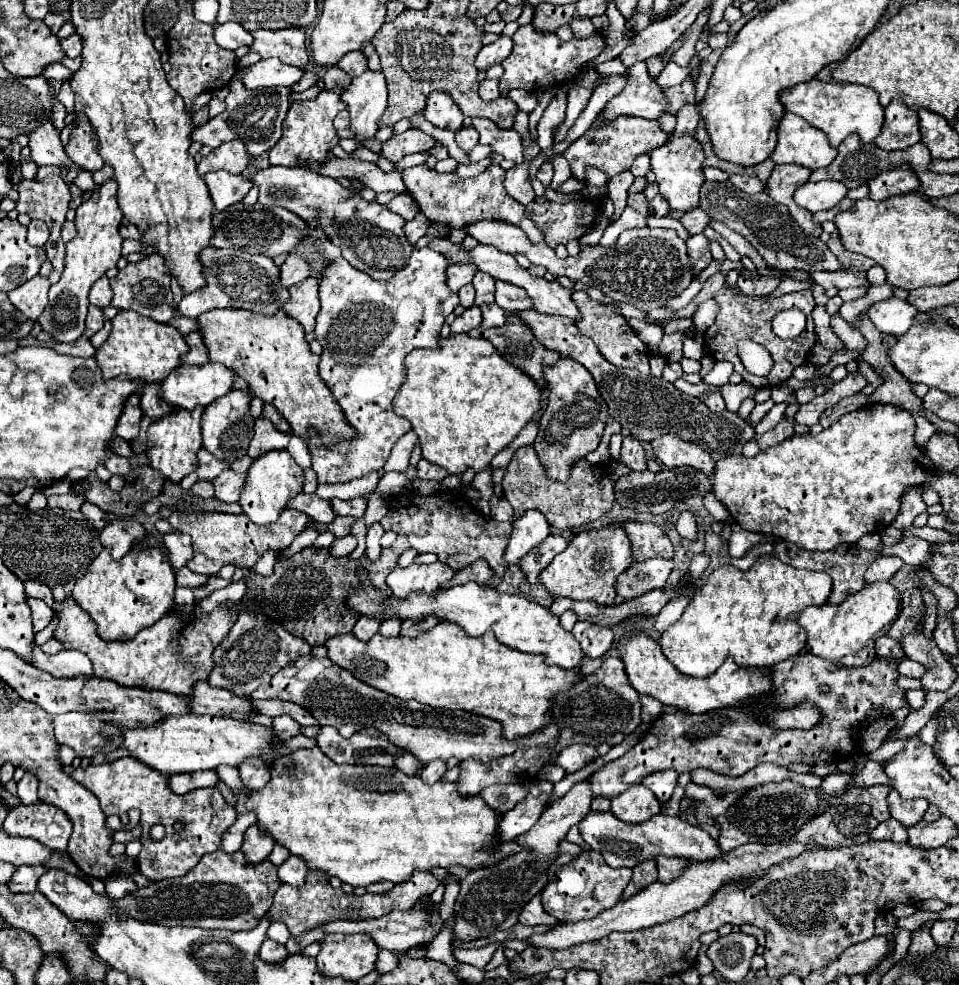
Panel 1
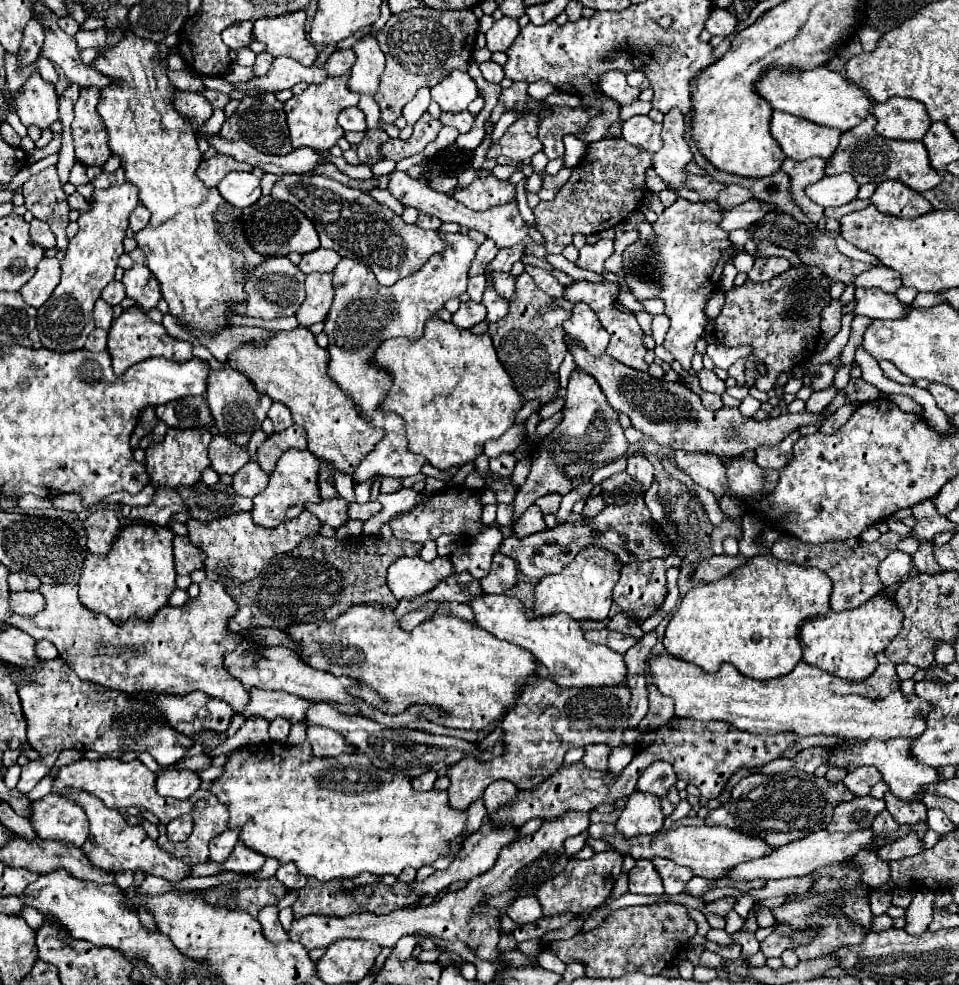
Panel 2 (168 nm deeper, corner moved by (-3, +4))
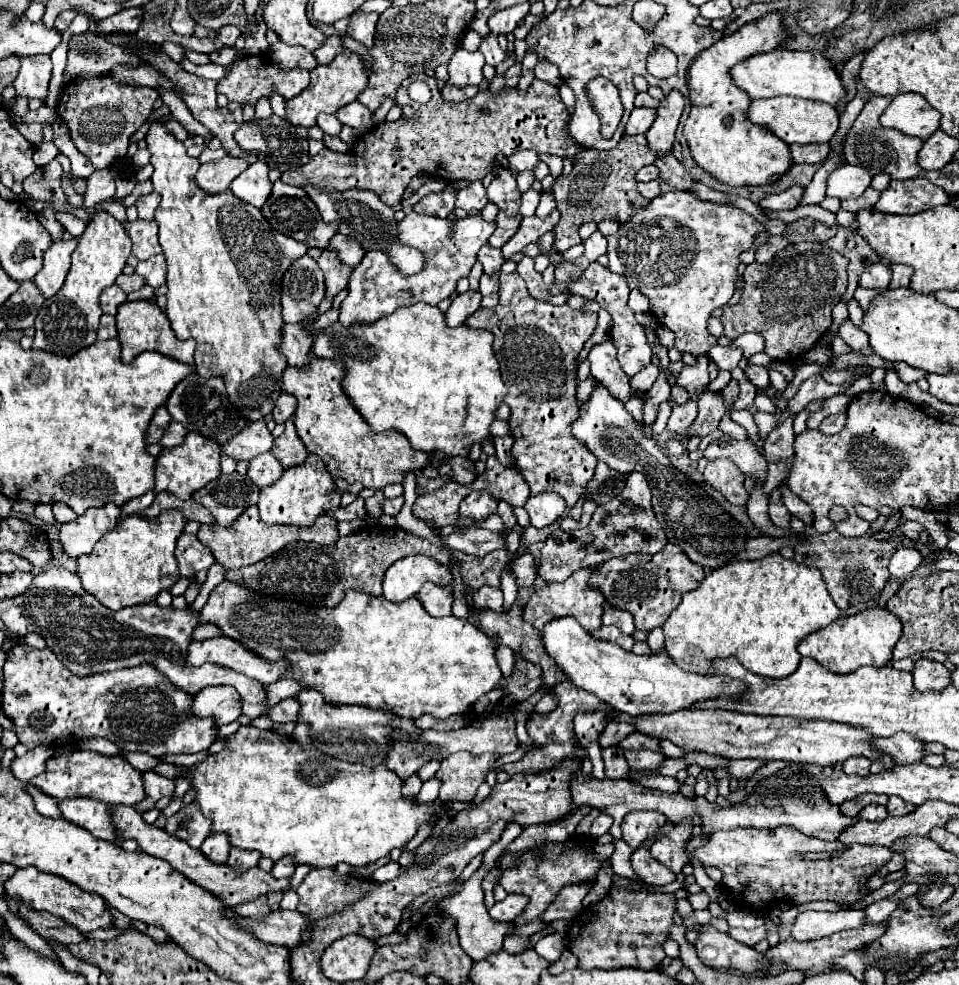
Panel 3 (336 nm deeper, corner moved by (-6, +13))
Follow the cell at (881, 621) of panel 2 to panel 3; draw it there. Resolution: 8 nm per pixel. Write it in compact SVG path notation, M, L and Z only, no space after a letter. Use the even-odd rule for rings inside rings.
M871 607L859 611L857 615L837 619L823 629L809 633L799 645L797 651L803 657L819 661L833 673L853 673L863 665L887 665L891 661L891 651L901 637L901 619L883 607Z

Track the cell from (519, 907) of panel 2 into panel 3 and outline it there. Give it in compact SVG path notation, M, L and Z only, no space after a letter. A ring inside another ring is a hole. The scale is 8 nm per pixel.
M509 893L501 903L495 903L489 909L489 915L497 921L515 921L515 917L523 913L527 903L529 903L529 897L519 895L519 893Z

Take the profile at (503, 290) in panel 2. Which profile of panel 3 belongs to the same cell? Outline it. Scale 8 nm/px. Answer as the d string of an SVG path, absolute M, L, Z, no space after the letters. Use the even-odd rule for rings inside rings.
M483 245L483 249L479 251L479 257L477 259L483 263L485 275L489 275L489 277L501 275L501 265L505 263L505 259L501 255L501 249L493 249L489 245Z

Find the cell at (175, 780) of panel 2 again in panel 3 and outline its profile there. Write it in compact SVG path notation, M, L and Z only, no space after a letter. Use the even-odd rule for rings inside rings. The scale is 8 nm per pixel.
M147 771L143 773L143 779L145 779L145 789L147 789L147 799L143 799L141 803L135 805L137 811L147 811L147 809L153 809L153 803L159 801L161 797L171 797L175 793L175 779L169 779L169 777L163 777L155 771Z

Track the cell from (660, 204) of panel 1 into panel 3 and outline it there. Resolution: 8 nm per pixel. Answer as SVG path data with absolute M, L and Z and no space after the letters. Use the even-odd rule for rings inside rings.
M655 179L651 183L639 183L639 193L643 197L647 197L647 199L655 199L655 197L659 197L663 193L663 189L661 189L661 183Z

